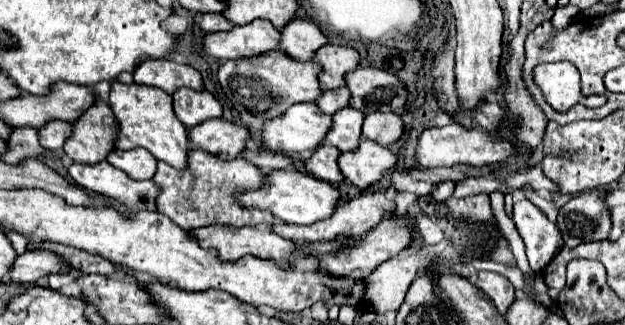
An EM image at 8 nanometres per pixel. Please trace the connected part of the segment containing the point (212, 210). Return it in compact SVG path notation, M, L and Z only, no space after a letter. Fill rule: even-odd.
M190 150L186 168L178 170L166 162L158 162L158 170L152 182L158 186L158 212L166 214L170 220L174 220L174 224L178 224L184 230L196 230L212 224L228 224L234 228L242 228L278 222L274 220L274 216L270 216L270 212L262 212L258 208L242 208L240 204L236 204L236 192L256 188L264 182L264 174L242 156L222 160L206 150Z

